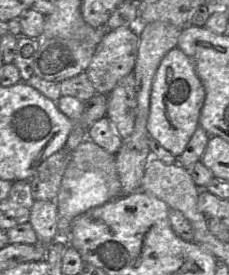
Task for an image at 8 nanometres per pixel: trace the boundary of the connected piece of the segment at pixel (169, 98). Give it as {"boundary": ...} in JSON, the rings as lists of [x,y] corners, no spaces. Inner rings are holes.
{"boundary":[[[176,46],[163,57],[156,71],[150,94],[147,131],[150,138],[160,142],[177,160],[199,126],[204,99],[205,89],[193,64]]]}

